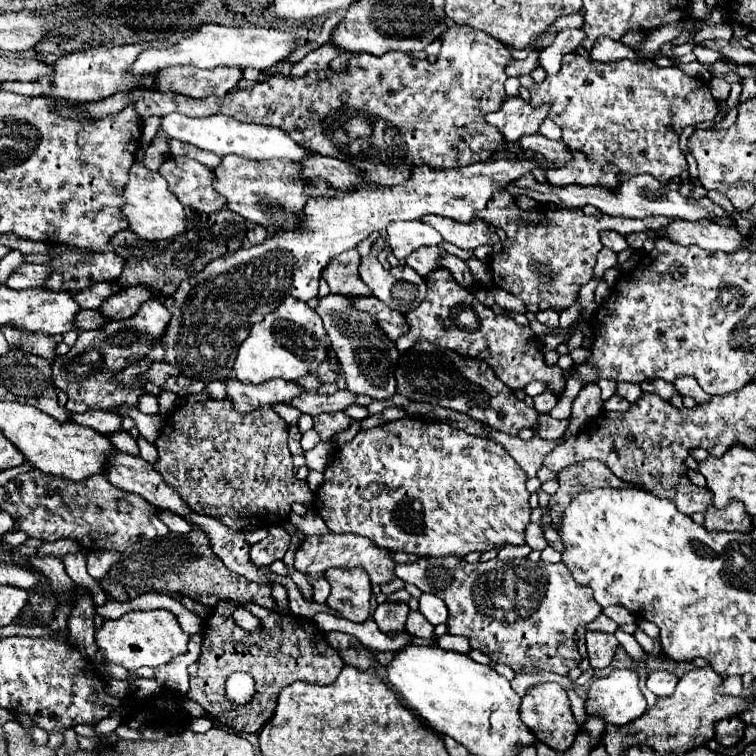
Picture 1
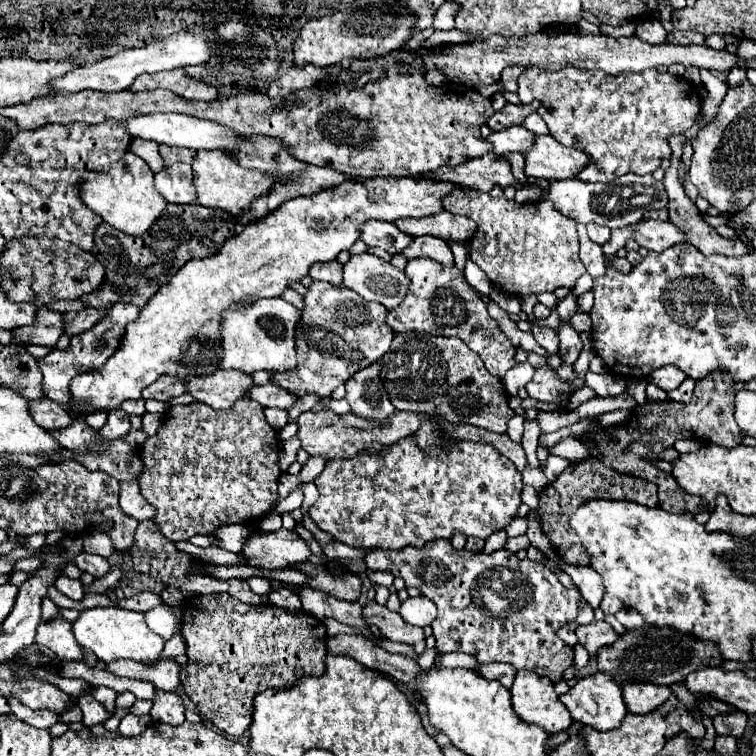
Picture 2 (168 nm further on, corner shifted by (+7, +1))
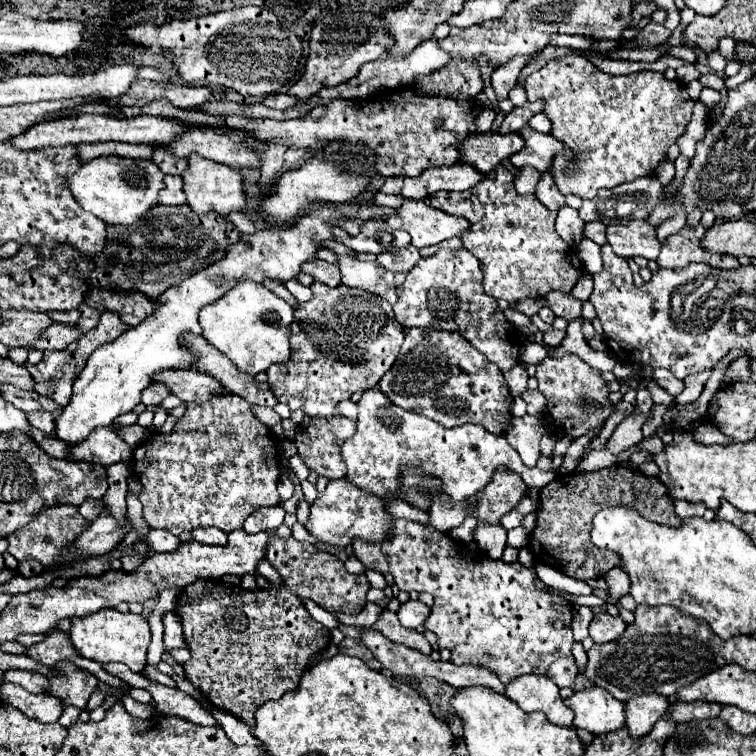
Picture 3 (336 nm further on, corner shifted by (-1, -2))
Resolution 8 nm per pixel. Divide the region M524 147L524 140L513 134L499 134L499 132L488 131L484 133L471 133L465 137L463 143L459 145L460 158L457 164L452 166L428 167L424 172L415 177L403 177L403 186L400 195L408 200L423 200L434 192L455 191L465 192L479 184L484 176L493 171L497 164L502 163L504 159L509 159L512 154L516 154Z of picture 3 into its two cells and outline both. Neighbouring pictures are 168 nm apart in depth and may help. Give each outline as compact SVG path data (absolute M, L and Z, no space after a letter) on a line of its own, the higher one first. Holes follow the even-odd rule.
M471 133L459 145L459 162L472 165L472 168L486 175L504 159L509 159L512 154L519 152L522 147L524 140L517 133Z
M457 162L452 166L428 167L415 177L403 177L400 195L408 200L423 200L434 192L465 192L479 184L485 174L478 172L472 165Z

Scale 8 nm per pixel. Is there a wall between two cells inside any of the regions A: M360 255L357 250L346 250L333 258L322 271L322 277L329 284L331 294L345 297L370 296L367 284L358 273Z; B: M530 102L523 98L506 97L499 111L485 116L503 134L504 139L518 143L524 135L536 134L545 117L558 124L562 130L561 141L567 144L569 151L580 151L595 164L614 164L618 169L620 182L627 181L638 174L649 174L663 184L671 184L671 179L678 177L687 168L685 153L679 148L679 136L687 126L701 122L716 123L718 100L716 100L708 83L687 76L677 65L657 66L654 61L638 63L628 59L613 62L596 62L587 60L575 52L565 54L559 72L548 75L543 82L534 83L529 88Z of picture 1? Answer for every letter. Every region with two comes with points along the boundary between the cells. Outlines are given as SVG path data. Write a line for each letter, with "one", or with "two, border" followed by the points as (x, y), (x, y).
A: one
B: two, border (530, 102), (533, 106), (544, 103), (549, 108), (548, 116)

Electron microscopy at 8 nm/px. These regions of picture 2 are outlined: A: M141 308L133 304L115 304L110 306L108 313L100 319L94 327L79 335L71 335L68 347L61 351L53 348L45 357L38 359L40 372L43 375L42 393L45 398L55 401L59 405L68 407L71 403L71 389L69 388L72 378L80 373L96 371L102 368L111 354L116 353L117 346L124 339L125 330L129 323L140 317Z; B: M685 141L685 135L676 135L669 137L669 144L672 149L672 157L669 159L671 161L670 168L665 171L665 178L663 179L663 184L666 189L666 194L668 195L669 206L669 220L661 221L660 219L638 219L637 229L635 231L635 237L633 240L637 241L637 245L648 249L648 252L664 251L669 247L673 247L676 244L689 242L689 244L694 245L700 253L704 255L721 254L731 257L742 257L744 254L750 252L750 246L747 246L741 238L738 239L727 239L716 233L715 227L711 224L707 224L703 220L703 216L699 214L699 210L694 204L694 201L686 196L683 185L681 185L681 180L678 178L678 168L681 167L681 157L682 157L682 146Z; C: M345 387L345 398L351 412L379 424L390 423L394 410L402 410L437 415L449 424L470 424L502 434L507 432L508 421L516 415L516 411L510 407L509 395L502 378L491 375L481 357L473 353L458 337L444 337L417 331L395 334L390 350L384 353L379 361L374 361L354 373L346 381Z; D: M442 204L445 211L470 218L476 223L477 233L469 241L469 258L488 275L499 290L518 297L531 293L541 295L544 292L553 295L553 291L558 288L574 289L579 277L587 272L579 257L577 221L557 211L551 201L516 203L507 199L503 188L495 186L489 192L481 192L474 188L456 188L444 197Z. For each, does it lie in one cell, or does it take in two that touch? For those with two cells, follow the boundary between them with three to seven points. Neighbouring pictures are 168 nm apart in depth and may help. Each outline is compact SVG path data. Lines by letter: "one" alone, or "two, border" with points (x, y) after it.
A: one
B: two, border (669, 219), (684, 231), (687, 241)
C: two, border (379, 360), (380, 380), (389, 401), (395, 409)
D: one

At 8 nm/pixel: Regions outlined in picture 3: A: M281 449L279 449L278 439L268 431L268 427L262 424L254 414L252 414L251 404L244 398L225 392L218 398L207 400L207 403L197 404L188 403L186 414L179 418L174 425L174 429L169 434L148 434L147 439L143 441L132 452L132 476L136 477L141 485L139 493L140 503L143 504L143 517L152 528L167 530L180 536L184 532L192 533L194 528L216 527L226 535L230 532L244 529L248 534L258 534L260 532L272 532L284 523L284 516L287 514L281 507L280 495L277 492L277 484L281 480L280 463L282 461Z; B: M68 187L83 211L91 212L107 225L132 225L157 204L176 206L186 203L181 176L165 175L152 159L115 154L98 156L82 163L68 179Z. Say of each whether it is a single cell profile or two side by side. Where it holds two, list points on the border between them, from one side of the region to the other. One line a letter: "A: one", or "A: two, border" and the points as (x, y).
A: two, border (279, 505), (258, 507), (243, 522), (243, 528)
B: two, border (165, 175), (163, 178), (164, 185), (157, 196), (157, 203)

